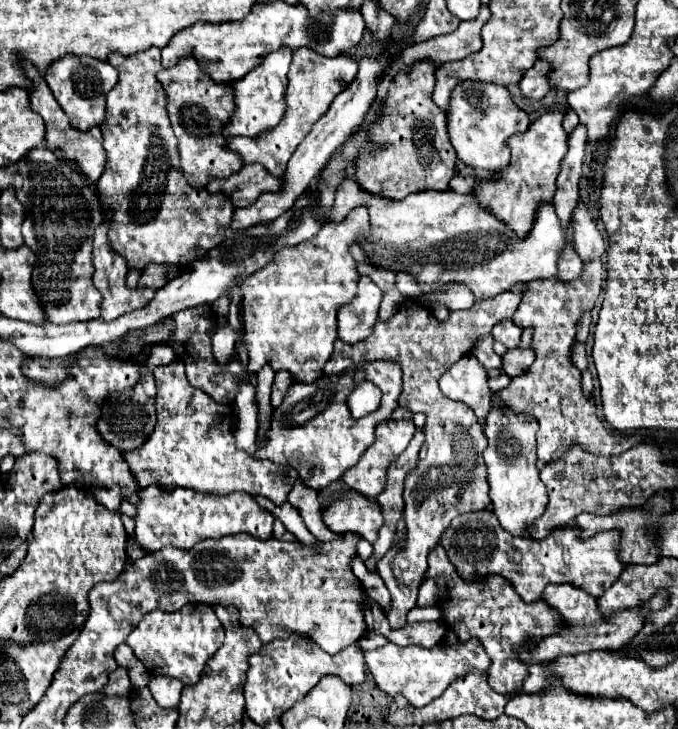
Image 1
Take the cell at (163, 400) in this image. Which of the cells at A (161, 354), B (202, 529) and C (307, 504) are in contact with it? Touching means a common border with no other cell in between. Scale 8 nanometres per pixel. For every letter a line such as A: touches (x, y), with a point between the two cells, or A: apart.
A: touches (165, 364)
B: touches (195, 490)
C: touches (291, 488)

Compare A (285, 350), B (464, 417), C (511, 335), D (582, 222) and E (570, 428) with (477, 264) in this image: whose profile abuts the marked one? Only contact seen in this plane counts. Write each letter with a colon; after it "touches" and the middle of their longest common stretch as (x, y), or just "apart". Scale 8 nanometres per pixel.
A: touches (348, 213)
B: touches (493, 295)
C: apart
D: touches (574, 230)
E: touches (541, 278)

